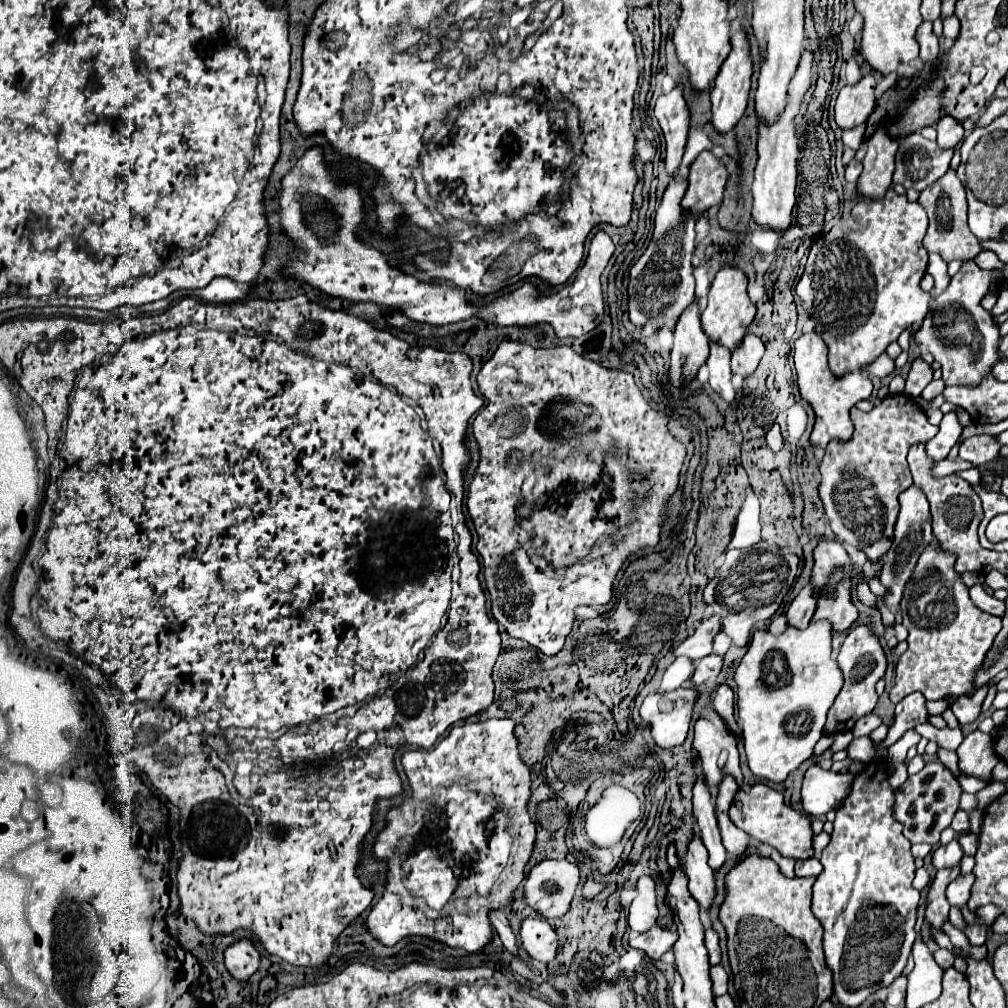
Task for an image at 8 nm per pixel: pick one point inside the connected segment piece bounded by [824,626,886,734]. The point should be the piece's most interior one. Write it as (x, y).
(861, 659)

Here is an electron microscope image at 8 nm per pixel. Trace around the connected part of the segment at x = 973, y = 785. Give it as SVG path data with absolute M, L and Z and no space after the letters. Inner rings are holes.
M958 776L958 780L960 780L960 786L962 786L962 790L964 792L970 792L970 794L974 794L974 792L978 792L980 788L984 788L986 786L986 782L982 782L982 780L978 780L978 778L972 778L972 776Z

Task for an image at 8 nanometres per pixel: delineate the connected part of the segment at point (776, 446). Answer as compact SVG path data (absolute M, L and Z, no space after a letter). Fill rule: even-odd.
M772 424L770 426L770 430L766 432L766 444L768 444L768 448L770 450L774 450L774 452L778 452L780 448L782 448L782 436L780 436L780 428L778 428L778 424Z

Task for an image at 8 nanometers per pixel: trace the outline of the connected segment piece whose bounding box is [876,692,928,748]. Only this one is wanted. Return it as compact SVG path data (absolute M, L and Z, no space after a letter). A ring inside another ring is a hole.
M912 692L904 700L900 700L896 704L894 724L890 726L886 740L882 740L880 744L876 744L876 748L888 748L888 746L892 746L896 740L902 738L902 734L906 730L912 730L916 724L926 722L928 712L926 712L924 702L926 702L926 698L920 692Z

